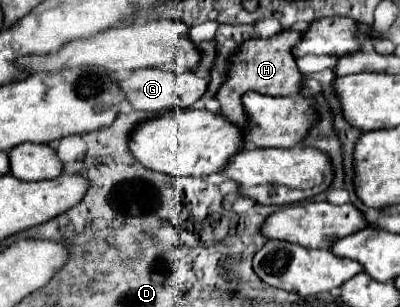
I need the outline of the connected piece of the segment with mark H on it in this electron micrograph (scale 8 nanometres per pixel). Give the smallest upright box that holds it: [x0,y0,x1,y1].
[217,29,303,125]

